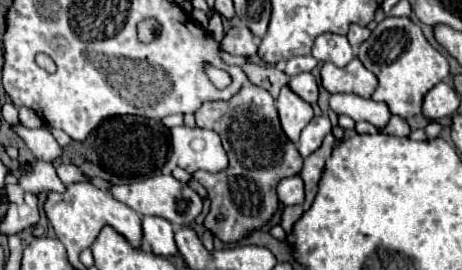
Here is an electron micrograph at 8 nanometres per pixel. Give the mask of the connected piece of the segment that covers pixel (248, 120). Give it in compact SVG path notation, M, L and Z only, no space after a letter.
M243 85L229 101L205 101L195 113L195 123L201 129L217 131L229 157L227 169L219 173L193 173L211 197L211 211L205 217L205 227L225 243L239 241L249 231L269 223L269 217L277 211L279 203L275 183L283 177L297 175L299 167L303 167L303 159L297 153L297 147L283 135L275 99L257 85Z

